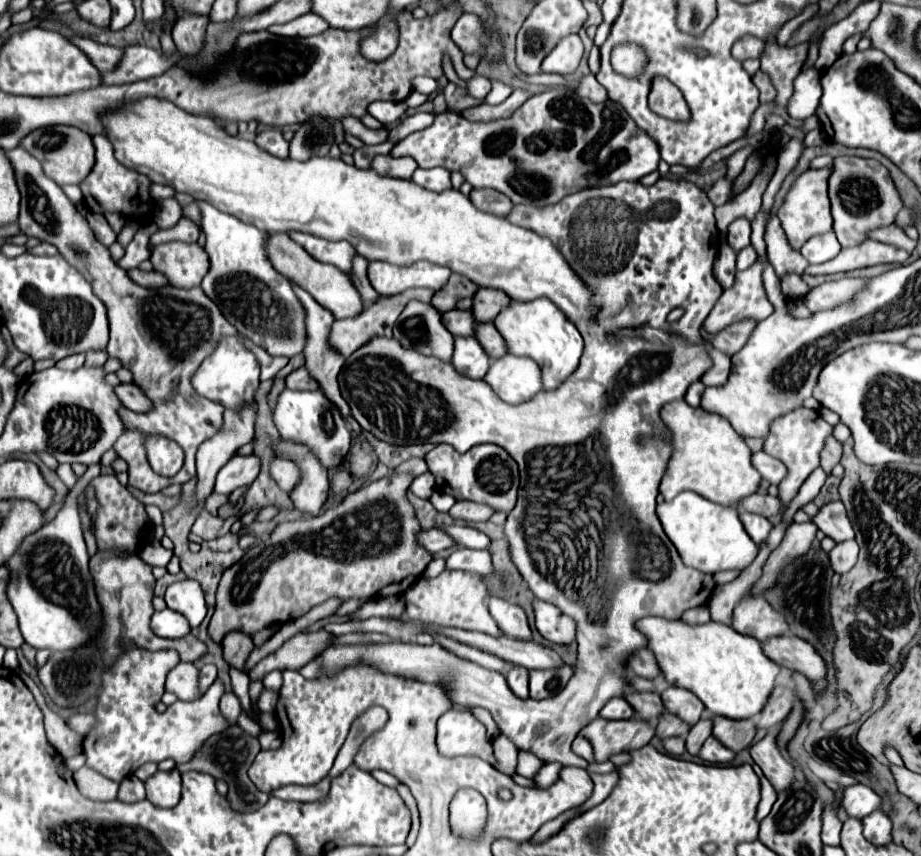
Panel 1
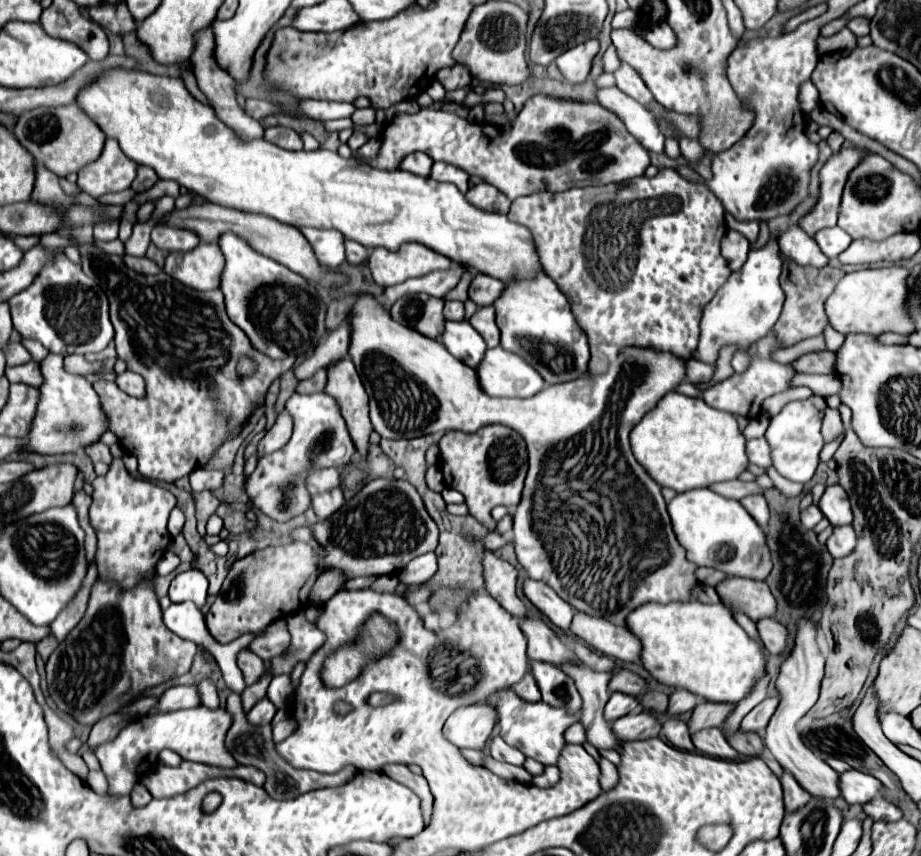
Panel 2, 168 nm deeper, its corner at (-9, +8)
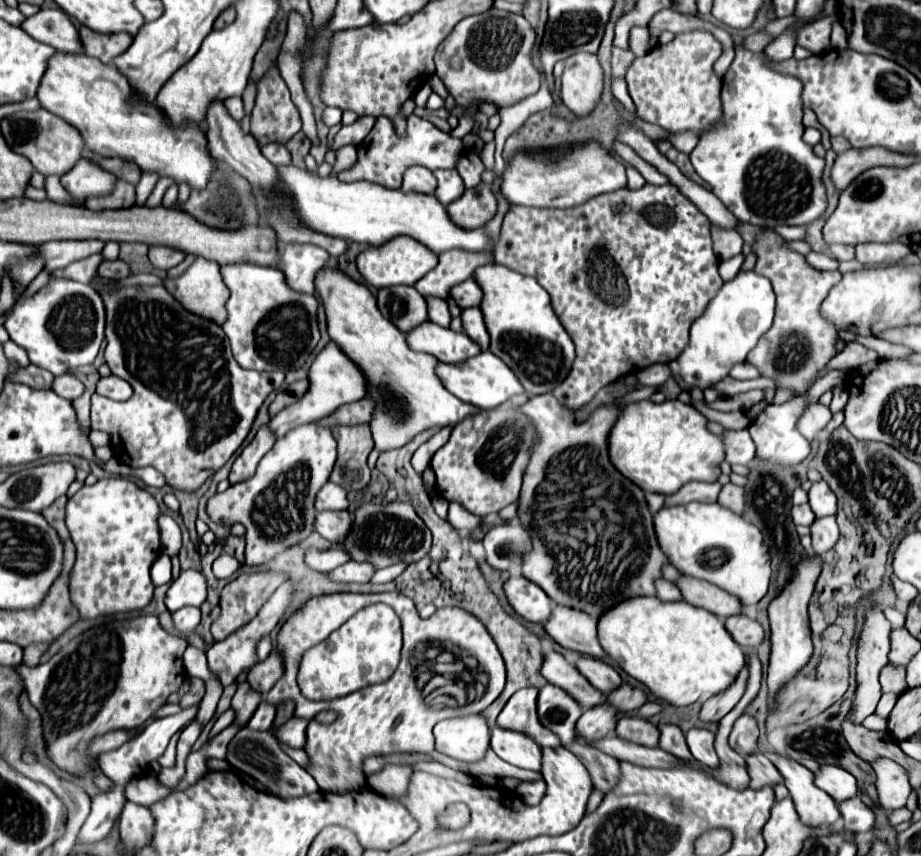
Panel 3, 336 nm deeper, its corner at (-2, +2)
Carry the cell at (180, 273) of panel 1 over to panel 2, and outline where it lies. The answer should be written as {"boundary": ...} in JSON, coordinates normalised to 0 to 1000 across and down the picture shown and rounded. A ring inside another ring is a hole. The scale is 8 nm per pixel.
{"boundary":[[[217,283],[206,294],[185,294],[178,318],[211,339],[232,339],[239,334],[243,299],[235,283]]]}

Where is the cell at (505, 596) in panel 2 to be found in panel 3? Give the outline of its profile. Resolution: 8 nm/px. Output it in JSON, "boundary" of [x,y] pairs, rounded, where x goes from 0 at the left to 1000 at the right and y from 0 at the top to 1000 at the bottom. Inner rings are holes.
{"boundary":[[[564,460],[564,465],[553,465],[546,474],[514,484],[492,500],[488,516],[468,537],[477,579],[496,584],[516,603],[540,600],[550,591],[550,584],[559,586],[564,582],[568,554],[577,535],[574,523],[581,516],[581,500],[564,479],[572,467],[572,460]]]}

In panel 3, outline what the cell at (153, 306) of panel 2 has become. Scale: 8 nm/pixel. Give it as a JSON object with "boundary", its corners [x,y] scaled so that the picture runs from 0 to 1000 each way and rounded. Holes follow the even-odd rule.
{"boundary":[[[103,322],[103,332],[110,336],[110,348],[116,362],[116,409],[114,425],[121,437],[138,444],[144,453],[144,463],[138,470],[123,470],[114,463],[101,460],[99,465],[99,502],[114,502],[121,509],[121,526],[125,535],[144,547],[166,544],[179,556],[179,563],[199,575],[212,575],[229,558],[264,519],[270,500],[279,486],[286,467],[301,456],[309,437],[264,432],[251,414],[249,397],[240,381],[216,371],[203,362],[179,339],[179,334],[140,334],[118,341],[116,334],[123,327]]]}

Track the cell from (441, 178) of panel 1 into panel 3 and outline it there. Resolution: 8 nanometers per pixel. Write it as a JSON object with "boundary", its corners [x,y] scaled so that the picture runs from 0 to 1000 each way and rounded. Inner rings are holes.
{"boundary":[[[472,199],[470,203],[472,203],[474,213],[477,213],[474,222],[472,222],[472,229],[483,241],[490,238],[492,234],[496,234],[505,224],[503,210],[501,210],[501,206],[498,206],[496,199]]]}

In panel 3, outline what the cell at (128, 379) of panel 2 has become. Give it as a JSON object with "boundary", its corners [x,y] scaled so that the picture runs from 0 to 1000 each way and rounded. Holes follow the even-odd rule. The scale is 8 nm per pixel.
{"boundary":[[[116,439],[105,446],[105,460],[121,467],[140,467],[144,460],[144,453],[129,439]]]}

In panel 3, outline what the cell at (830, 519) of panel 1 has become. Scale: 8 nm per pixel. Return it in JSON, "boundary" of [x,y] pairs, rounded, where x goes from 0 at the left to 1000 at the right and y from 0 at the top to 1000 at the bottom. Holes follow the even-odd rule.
{"boundary":[[[894,561],[885,563],[878,570],[878,591],[887,605],[894,605],[894,603],[909,598],[909,582],[902,575],[902,570],[898,568],[898,563],[894,563]]]}

